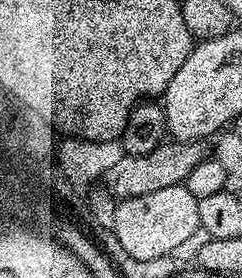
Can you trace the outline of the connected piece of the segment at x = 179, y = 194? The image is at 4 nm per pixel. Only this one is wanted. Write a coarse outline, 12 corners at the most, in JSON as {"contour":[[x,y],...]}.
{"contour":[[177,184],[121,201],[112,229],[132,258],[170,255],[196,232]]}

